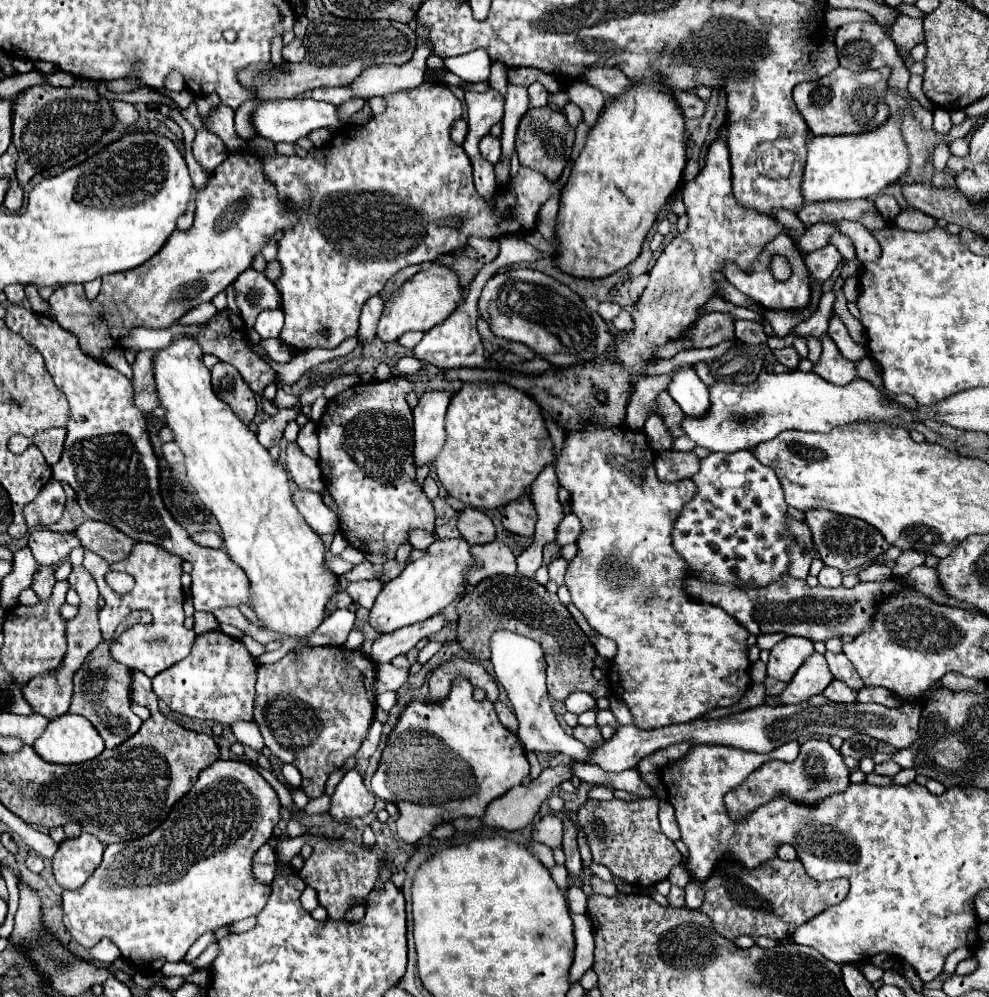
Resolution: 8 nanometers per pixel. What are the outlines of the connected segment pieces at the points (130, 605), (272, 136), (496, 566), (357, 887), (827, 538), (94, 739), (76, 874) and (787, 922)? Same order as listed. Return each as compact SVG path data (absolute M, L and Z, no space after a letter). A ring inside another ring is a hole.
M137 542L132 551L132 558L109 564L107 560L103 560L101 556L85 550L85 560L83 566L95 576L97 580L97 572L127 572L131 576L135 576L135 588L129 594L119 594L113 592L109 588L109 584L105 582L105 574L99 574L97 586L99 586L99 594L103 592L103 600L105 606L99 610L99 624L101 624L101 634L105 640L113 640L113 634L117 630L117 626L133 612L133 610L147 610L152 614L152 622L149 624L137 623L133 628L129 628L129 632L121 634L117 640L111 642L111 652L117 660L121 660L125 666L143 672L145 676L153 678L159 672L167 670L171 664L177 664L179 660L183 660L193 646L195 640L195 632L187 630L183 626L183 590L181 590L181 574L183 574L183 560L177 555L171 554L161 546Z
M279 98L279 100L267 100L263 102L255 114L253 114L253 124L257 128L257 134L263 138L269 138L273 142L297 142L301 136L307 136L311 130L317 128L329 128L335 132L341 128L341 118L339 118L339 108L331 102L315 101L312 98Z
M493 540L489 544L473 546L473 556L477 556L477 568L469 572L469 586L475 588L481 580L495 574L515 574L517 560L509 546L501 540Z
M341 840L341 844L319 844L313 848L313 854L305 860L305 866L299 870L305 884L317 890L319 904L327 910L331 920L343 920L345 912L357 904L363 904L373 890L377 868L379 868L379 854L373 848L365 848L363 844L353 844Z
M821 510L807 512L805 516L807 516L807 524L813 532L819 558L825 562L825 566L837 568L841 572L847 572L847 570L859 568L867 562L873 562L879 554L883 554L891 548L891 544L883 538L883 534L877 528L873 528L871 524L867 524L859 518L849 518L849 516L821 512Z
M63 714L49 722L33 744L35 752L53 764L79 764L103 752L103 740L95 726L77 714Z
M87 832L79 834L77 838L63 840L53 856L53 874L59 886L63 890L79 890L87 882L87 878L95 872L95 868L101 864L103 852L105 852L105 846L97 840L97 836L91 836Z
M779 856L765 860L757 868L745 868L735 860L719 860L707 880L697 880L691 874L691 880L703 888L703 904L701 912L707 914L713 922L713 928L723 938L737 938L747 934L751 938L767 936L773 940L787 938L797 930L797 926L805 924L817 912L823 912L829 904L837 904L837 900L845 898L849 890L847 880L833 882L815 882L805 874L805 868L799 860L781 860Z

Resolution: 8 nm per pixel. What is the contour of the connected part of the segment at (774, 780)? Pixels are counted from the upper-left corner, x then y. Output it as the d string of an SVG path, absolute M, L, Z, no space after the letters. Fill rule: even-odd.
M813 738L801 746L801 754L795 762L765 762L761 768L757 768L757 772L753 772L753 776L749 776L749 780L745 780L745 784L737 786L725 796L725 804L733 818L741 818L751 810L767 804L769 800L781 796L797 804L815 806L823 802L827 796L845 792L849 786L849 772L851 770L845 766L839 750L835 750L829 744L829 740Z

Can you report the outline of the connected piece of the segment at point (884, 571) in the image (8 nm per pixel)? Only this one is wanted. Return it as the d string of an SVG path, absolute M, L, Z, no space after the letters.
M871 564L871 566L865 568L863 572L859 572L859 578L861 578L863 582L881 582L881 580L887 580L887 578L891 578L891 576L893 576L893 572L891 572L891 568L885 566L885 564Z

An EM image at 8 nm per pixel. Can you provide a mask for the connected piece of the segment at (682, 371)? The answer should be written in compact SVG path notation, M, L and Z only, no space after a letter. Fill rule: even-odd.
M687 364L673 368L667 392L687 416L701 416L701 412L709 408L709 390Z

